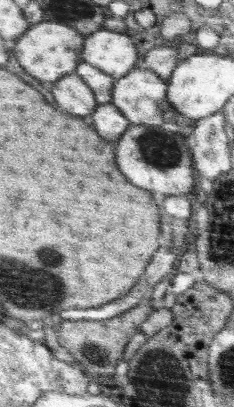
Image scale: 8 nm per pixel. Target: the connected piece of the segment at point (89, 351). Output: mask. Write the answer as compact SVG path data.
M145 296L137 306L118 317L107 320L62 320L59 324L58 342L86 371L99 376L113 376L116 372L115 364L124 356L125 346L140 331L140 326L154 310L151 298Z

